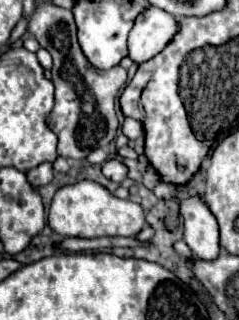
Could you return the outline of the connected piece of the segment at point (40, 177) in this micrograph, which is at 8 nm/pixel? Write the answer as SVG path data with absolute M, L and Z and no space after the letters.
M43 162L37 168L33 168L31 172L27 172L27 176L33 186L45 186L53 180L53 166L49 162Z

